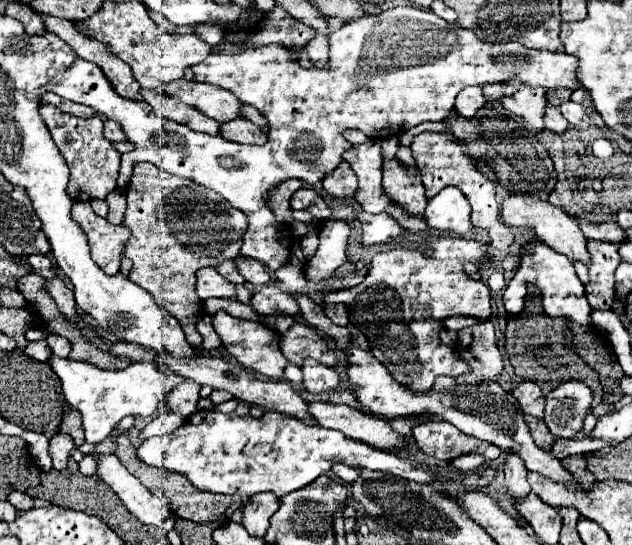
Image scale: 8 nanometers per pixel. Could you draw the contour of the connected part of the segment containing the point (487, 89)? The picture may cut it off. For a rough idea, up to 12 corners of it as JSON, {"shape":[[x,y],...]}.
{"shape":[[506,83],[484,85],[488,101],[498,101],[502,95],[512,95],[516,89]]}

